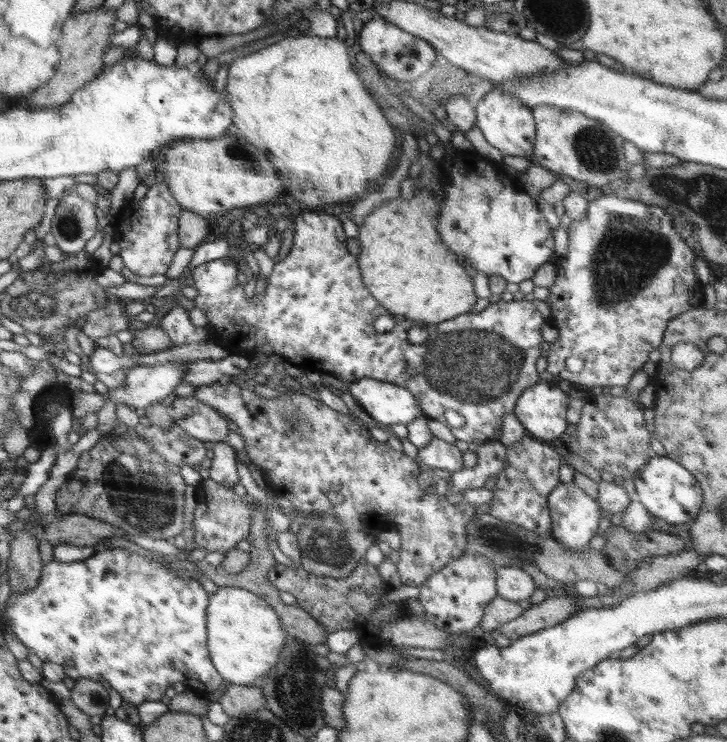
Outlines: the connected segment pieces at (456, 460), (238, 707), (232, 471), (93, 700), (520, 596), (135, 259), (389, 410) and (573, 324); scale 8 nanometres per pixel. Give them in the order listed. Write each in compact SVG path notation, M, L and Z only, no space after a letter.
M440 438L433 440L418 452L418 458L432 469L447 470L450 473L464 468L463 447L459 444L448 444Z
M230 684L226 691L220 695L218 701L230 717L245 715L252 711L262 709L266 698L262 690L254 685L239 686Z
M218 442L209 451L212 459L210 479L217 484L233 488L239 483L237 452L226 442Z
M76 679L76 684L70 690L70 700L82 712L92 716L104 716L109 708L109 690L101 682L91 679Z
M501 567L496 577L497 593L509 601L519 602L532 596L537 589L532 576L524 571L522 567Z
M166 181L155 183L144 199L130 202L130 218L122 222L124 233L115 237L120 246L118 256L124 261L124 266L136 276L156 276L166 274L174 254L181 247L179 239L179 216L181 207L168 190Z
M363 378L350 383L349 392L370 417L384 425L407 426L425 416L406 387L388 381Z
M601 194L595 201L590 202L586 209L584 220L574 220L569 225L568 252L559 257L560 264L556 264L556 277L554 283L548 287L549 295L546 303L550 306L551 323L558 329L558 338L554 343L548 344L547 368L557 381L568 380L568 382L583 384L587 387L605 386L628 386L634 374L642 370L644 364L649 361L648 354L656 350L662 339L668 323L678 315L704 304L704 285L696 278L694 272L694 260L697 256L690 249L687 240L680 236L672 225L673 211L664 210L658 206L643 204L636 199L629 200L620 194Z

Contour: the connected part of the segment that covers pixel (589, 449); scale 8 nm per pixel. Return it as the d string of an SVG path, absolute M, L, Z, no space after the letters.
M595 396L587 402L582 410L582 417L580 422L578 422L578 430L576 434L578 443L580 443L579 455L582 456L584 461L587 461L594 469L597 471L606 471L617 477L622 477L623 479L630 479L635 476L635 473L643 468L648 460L655 455L655 452L650 448L650 440L653 439L652 434L648 432L643 410L644 406L640 402L631 402L625 397L620 396Z

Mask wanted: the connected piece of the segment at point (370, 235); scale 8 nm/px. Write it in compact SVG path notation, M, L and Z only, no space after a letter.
M420 192L418 196L400 200L399 203L400 206L395 200L386 200L381 206L374 208L358 228L360 253L357 259L362 282L370 294L386 310L390 310L391 315L402 315L416 322L440 324L444 320L471 312L478 296L474 291L472 277L466 273L462 257L448 249L436 229L440 218L438 202L428 192Z

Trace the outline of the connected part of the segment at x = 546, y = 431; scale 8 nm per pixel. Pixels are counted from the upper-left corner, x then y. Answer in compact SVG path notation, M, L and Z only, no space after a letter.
M541 380L519 397L513 416L537 441L550 443L566 433L569 396L558 384Z

